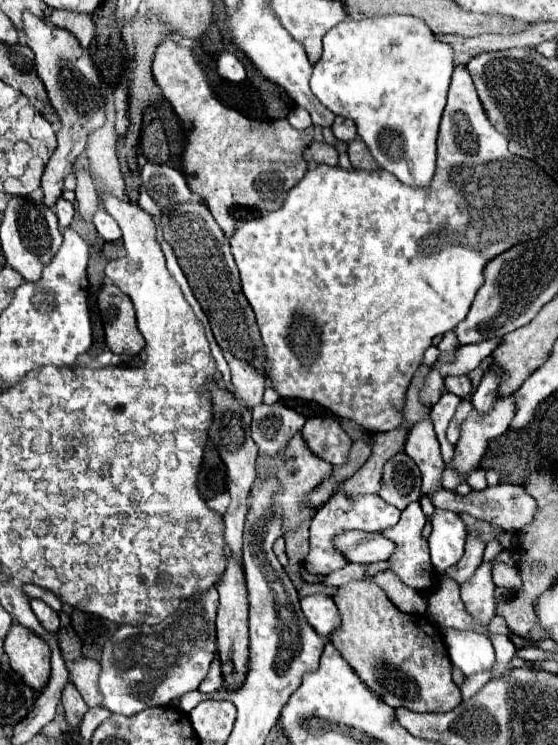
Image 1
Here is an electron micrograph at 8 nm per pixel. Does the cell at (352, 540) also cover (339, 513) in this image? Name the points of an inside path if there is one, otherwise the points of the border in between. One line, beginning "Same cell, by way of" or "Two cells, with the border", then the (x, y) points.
Two cells, with the border (350, 562), (336, 548), (336, 545), (334, 544), (334, 540), (340, 534), (352, 530), (366, 531), (367, 533), (382, 533)

